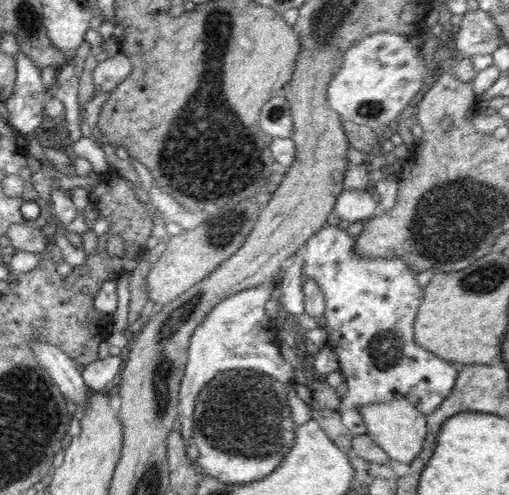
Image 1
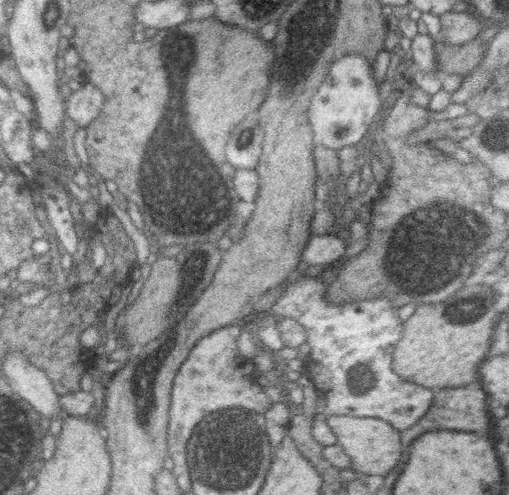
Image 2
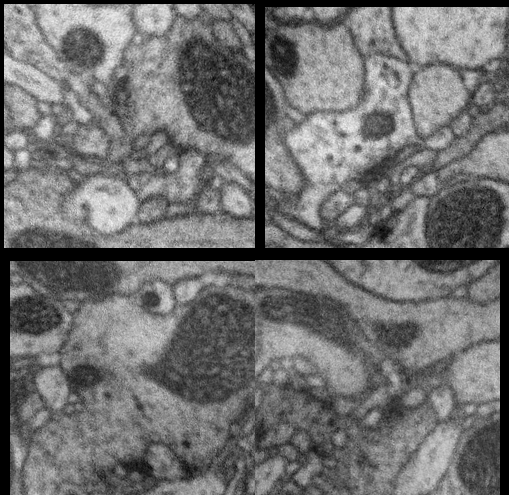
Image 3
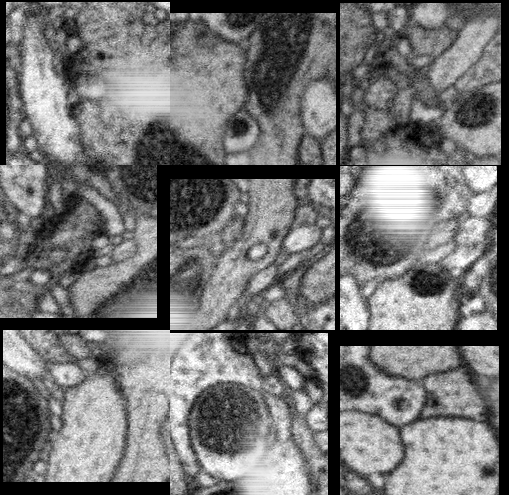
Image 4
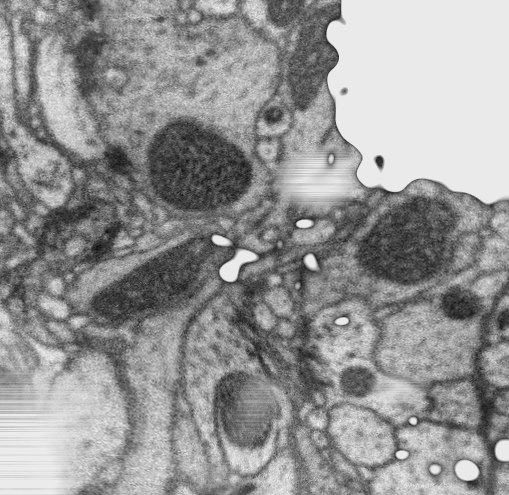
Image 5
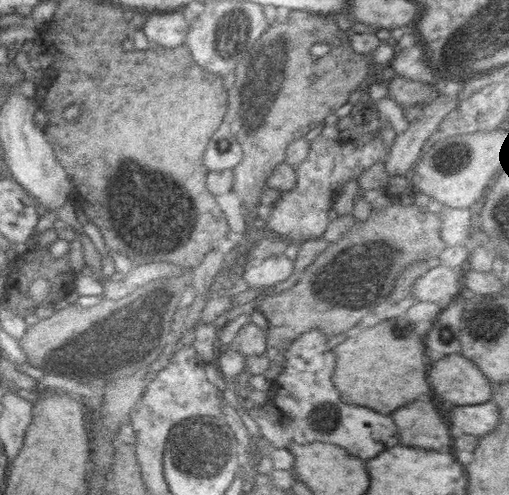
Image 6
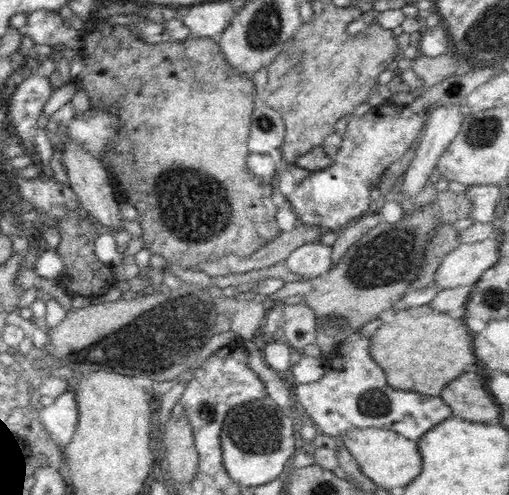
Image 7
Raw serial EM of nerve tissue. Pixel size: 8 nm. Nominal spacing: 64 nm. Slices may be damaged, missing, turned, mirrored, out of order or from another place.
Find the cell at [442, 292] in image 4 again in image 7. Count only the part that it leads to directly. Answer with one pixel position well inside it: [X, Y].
[420, 350]

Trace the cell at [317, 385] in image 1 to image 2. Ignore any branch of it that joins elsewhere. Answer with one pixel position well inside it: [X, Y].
[299, 426]

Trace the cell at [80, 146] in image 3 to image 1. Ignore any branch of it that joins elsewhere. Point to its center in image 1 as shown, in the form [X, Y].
[454, 196]

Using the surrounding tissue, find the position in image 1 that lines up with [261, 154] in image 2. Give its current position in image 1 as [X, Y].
[289, 124]

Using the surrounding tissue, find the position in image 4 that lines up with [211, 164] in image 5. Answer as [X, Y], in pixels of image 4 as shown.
[181, 183]

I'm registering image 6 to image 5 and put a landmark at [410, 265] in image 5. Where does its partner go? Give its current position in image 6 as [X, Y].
[365, 293]

